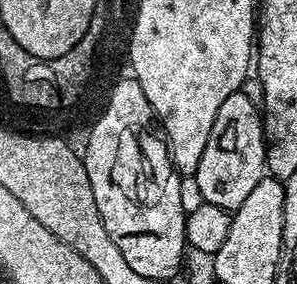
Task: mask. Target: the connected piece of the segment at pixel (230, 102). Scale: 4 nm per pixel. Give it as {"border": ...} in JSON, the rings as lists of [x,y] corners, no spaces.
{"border":[[[240,91],[227,95],[223,107],[215,115],[215,127],[211,127],[211,139],[203,147],[203,159],[199,159],[196,171],[202,202],[214,204],[228,211],[239,208],[255,183],[266,176],[265,126],[262,111],[250,104]]]}

